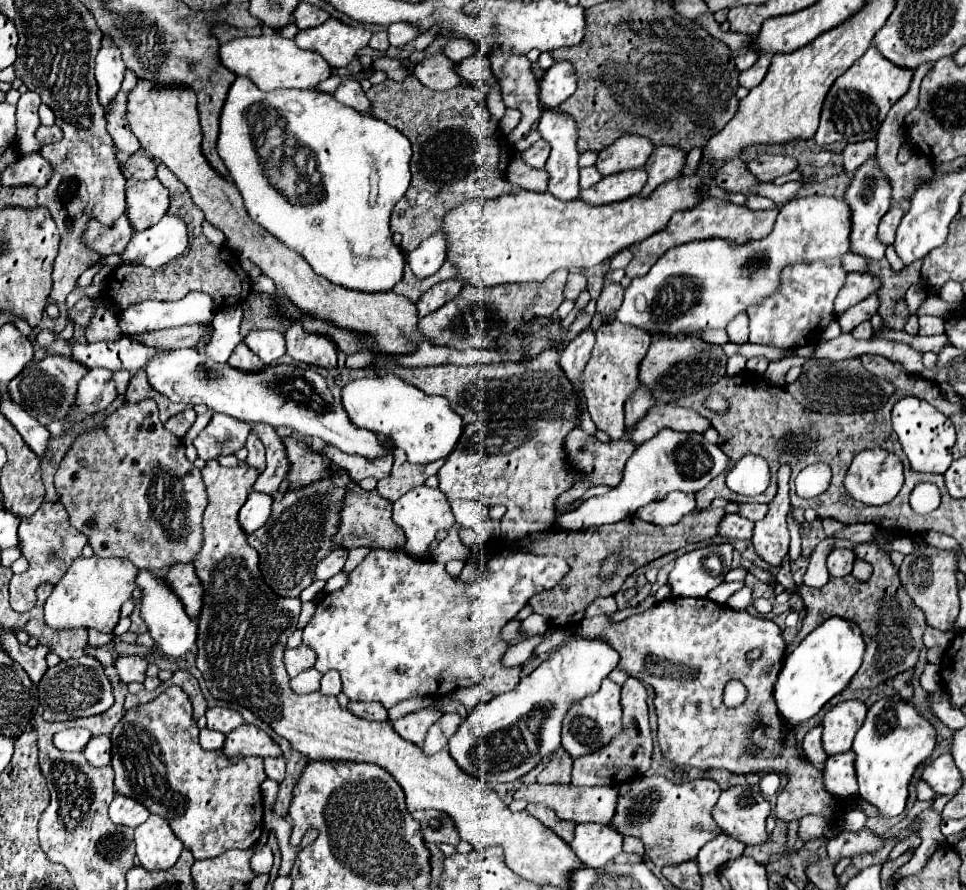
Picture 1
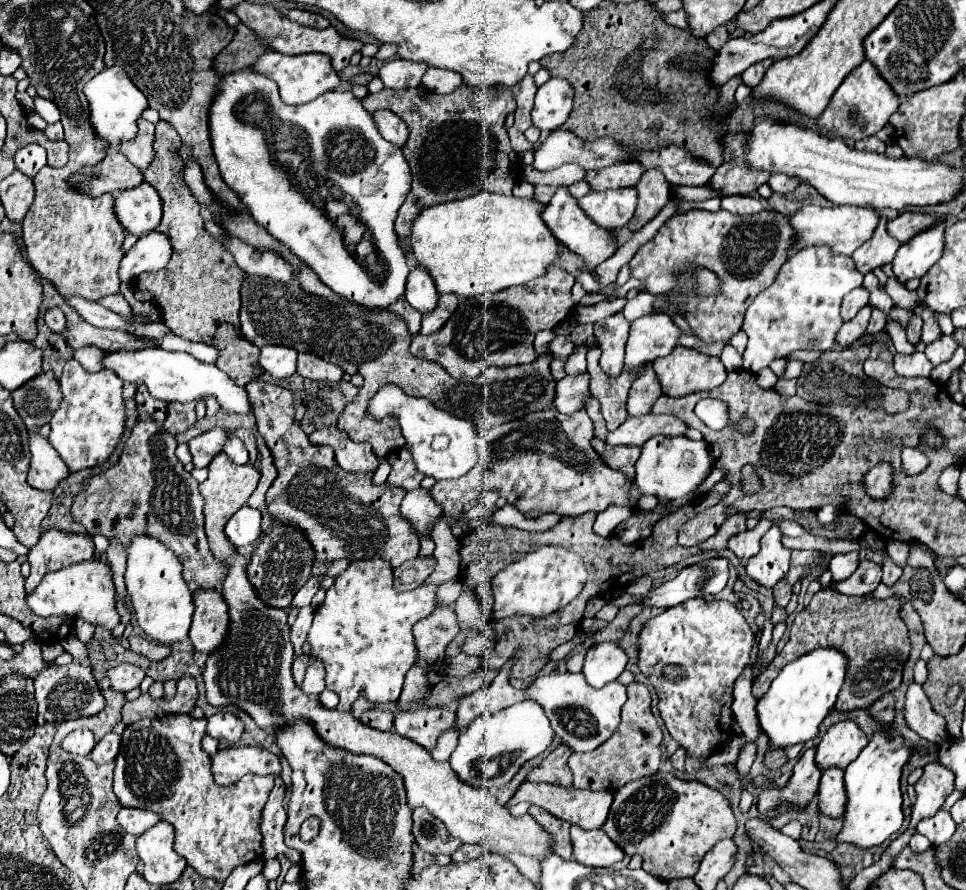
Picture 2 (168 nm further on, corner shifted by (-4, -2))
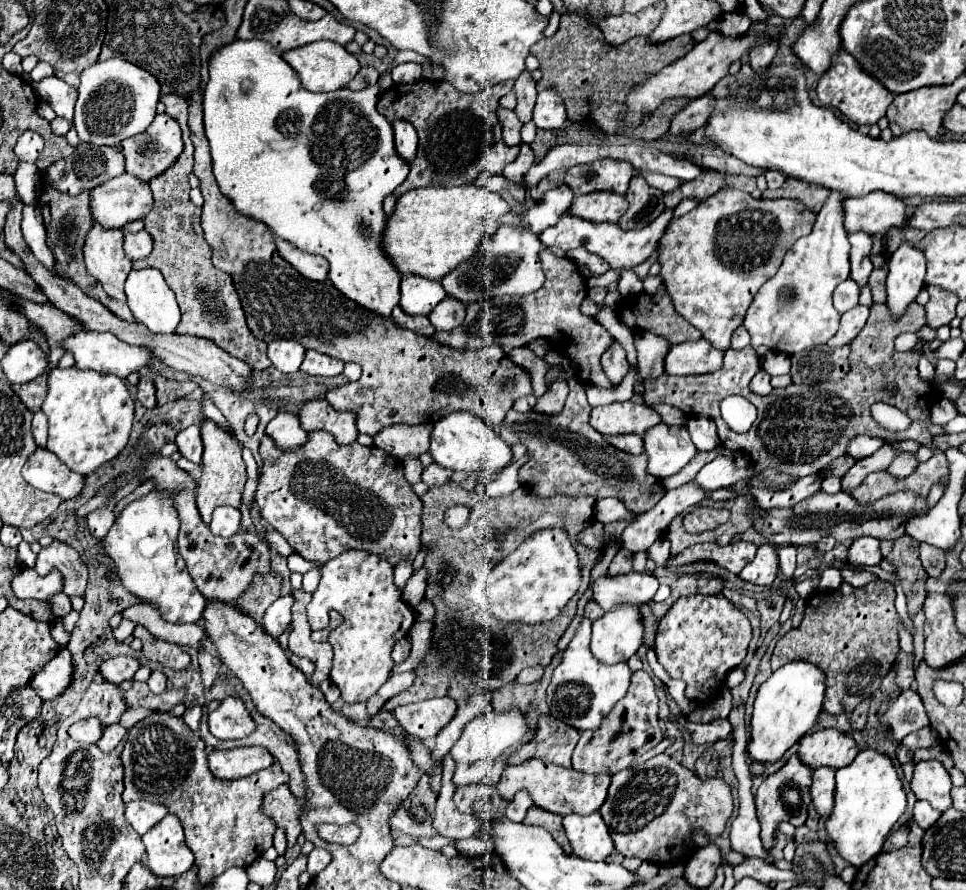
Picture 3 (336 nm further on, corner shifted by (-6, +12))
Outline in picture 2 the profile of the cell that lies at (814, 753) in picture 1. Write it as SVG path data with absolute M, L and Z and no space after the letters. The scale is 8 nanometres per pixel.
M807 748L799 762L795 764L795 772L785 788L781 790L763 790L757 798L757 808L767 818L773 816L773 808L779 804L805 808L817 792L821 780L821 768L815 764L815 748Z

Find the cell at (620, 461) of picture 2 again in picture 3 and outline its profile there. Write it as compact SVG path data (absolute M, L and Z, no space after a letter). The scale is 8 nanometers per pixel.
M625 434L625 436L605 436L605 440L627 452L627 454L643 454L643 438L641 436L635 436L635 434Z

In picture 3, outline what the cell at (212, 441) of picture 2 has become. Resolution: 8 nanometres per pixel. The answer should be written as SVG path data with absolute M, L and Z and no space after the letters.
M193 424L185 430L181 430L175 438L177 450L183 458L191 460L193 464L201 464L201 454L203 454L203 442L201 442L201 426Z

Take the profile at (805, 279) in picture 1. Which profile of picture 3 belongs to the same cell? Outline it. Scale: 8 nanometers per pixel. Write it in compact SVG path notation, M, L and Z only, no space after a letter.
M831 192L825 200L825 206L817 214L817 222L813 226L813 232L799 238L789 252L783 258L783 264L779 272L761 286L759 294L753 298L743 326L751 334L751 346L767 346L771 350L783 352L787 356L793 356L803 350L817 348L825 344L839 328L841 314L831 304L831 294L837 288L839 282L849 278L849 242L847 242L847 230L843 226L843 196L837 192Z

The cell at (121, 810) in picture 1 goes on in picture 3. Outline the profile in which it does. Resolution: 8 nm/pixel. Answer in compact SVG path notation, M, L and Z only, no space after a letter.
M135 800L127 804L125 816L129 820L129 824L135 828L135 832L139 836L143 836L145 832L149 832L157 822L161 822L161 818L167 816L167 808L161 804L151 804L145 800Z

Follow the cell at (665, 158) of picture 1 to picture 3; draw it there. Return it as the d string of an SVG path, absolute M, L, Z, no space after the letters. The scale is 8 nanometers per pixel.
M631 178L625 198L629 202L629 208L617 222L621 230L637 230L641 226L647 226L665 208L663 192L657 188L651 188L643 178Z

